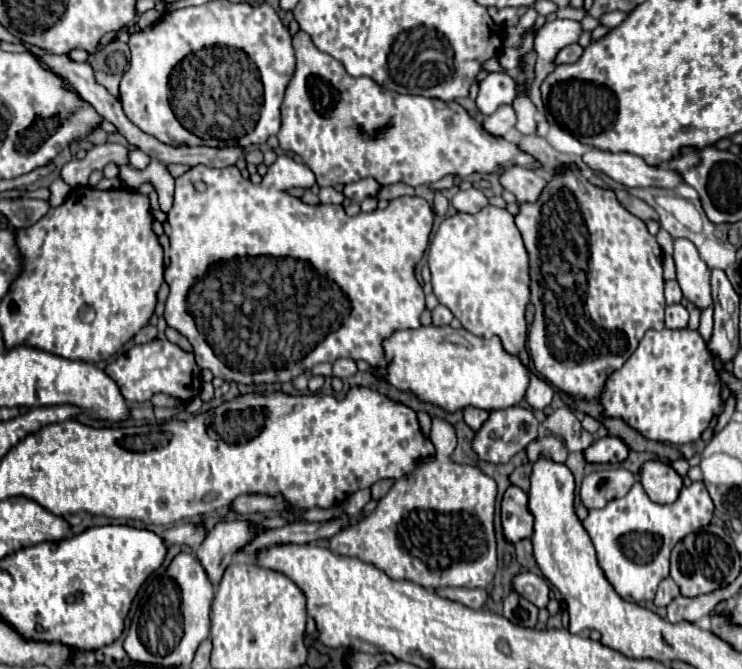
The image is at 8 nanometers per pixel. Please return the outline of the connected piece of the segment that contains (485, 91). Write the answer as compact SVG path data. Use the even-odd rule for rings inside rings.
M489 74L479 82L477 108L481 114L489 116L499 106L511 104L517 98L517 82L509 74Z

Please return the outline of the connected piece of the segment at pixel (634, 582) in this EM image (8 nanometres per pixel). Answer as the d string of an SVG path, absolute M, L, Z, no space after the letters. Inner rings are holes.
M635 482L625 498L615 498L605 508L591 510L583 520L583 526L595 546L599 568L609 578L615 592L621 598L631 596L635 602L641 602L653 600L659 582L669 576L669 554L673 546L689 532L707 526L711 518L713 502L703 482L693 482L689 488L681 488L679 498L673 504L665 506L651 502L643 486ZM631 532L645 534L647 546L631 546L631 550L625 552L625 546L621 546L621 538Z

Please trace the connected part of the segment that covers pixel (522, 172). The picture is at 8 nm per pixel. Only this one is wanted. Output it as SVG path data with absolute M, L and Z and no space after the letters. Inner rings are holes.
M513 166L501 174L501 186L513 192L519 202L537 202L543 186L547 186L547 178L535 170Z

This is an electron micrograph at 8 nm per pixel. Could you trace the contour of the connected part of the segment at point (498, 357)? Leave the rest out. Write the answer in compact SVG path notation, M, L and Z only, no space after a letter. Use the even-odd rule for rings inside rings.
M421 326L417 330L397 330L383 340L387 366L373 368L377 380L385 380L401 392L413 392L417 400L457 412L467 406L487 412L519 404L529 386L529 370L517 356L503 350L501 340L479 338L465 328Z

